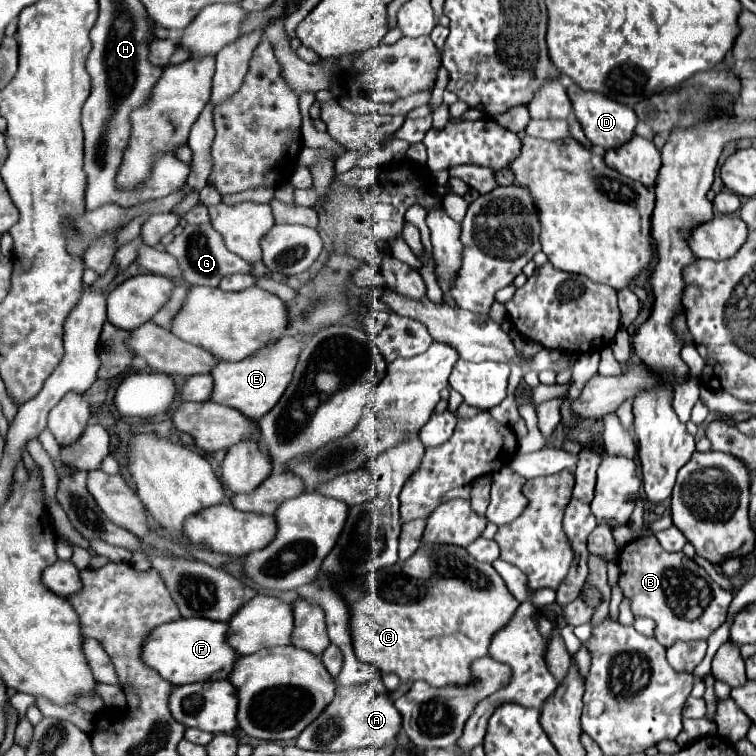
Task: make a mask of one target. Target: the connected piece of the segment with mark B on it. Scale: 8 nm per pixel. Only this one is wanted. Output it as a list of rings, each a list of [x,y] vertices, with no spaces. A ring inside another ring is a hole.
[[[654,536],[638,538],[638,552],[636,546],[630,546],[630,554],[634,558],[628,558],[628,568],[622,568],[618,584],[630,598],[632,612],[656,622],[656,636],[662,646],[668,648],[678,640],[708,640],[726,622],[732,592],[720,588],[692,558],[682,552],[666,552]],[[708,606],[710,612],[704,612]]]

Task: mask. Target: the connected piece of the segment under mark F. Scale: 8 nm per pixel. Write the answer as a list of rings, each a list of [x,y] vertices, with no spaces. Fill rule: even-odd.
[[[180,618],[152,630],[144,644],[144,662],[174,686],[224,680],[230,676],[240,654],[228,646],[228,622],[208,622],[206,618]]]

